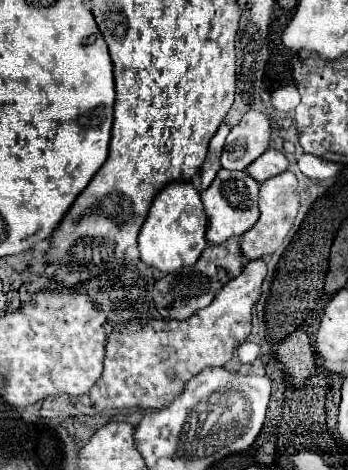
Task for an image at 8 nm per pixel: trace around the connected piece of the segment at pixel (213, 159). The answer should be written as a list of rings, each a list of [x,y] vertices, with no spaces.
[[[221,125],[219,131],[215,133],[215,137],[211,139],[211,145],[209,145],[209,153],[207,153],[207,159],[205,163],[201,165],[201,171],[199,171],[199,179],[201,179],[201,191],[207,189],[217,171],[221,169],[221,151],[223,151],[223,145],[225,145],[225,137],[229,133],[229,127],[227,125]]]

